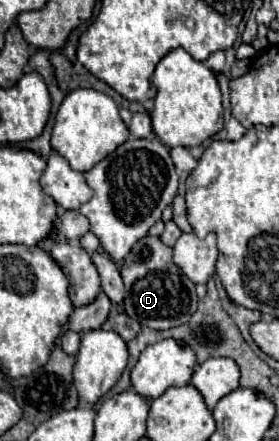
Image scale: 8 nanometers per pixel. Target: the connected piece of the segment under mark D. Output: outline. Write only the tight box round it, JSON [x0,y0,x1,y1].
[120,237,198,329]

